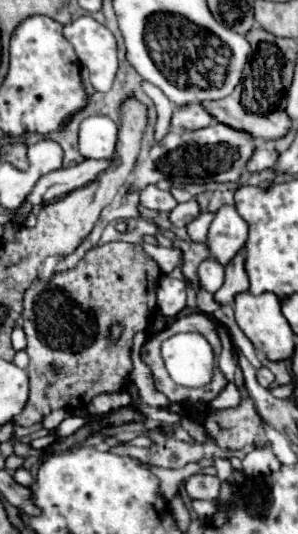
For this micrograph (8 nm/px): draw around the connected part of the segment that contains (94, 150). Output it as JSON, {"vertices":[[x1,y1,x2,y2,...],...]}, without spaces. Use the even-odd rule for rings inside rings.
{"vertices":[[86,117,80,123,80,155,84,159,110,159,116,149,116,123,108,117]]}

